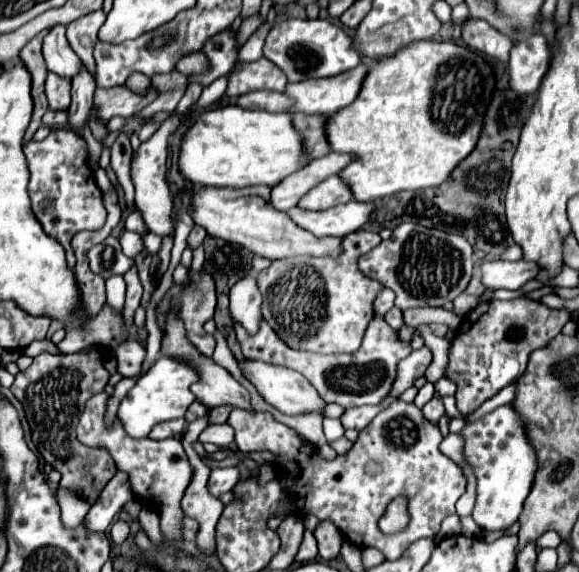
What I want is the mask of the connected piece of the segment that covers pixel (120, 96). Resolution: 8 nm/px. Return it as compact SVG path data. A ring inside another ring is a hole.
M111 87L111 89L97 89L95 91L95 105L93 111L97 119L107 125L111 117L133 117L137 111L141 111L145 105L149 105L157 97L155 89L151 87L147 97L139 97L131 93L127 87Z

